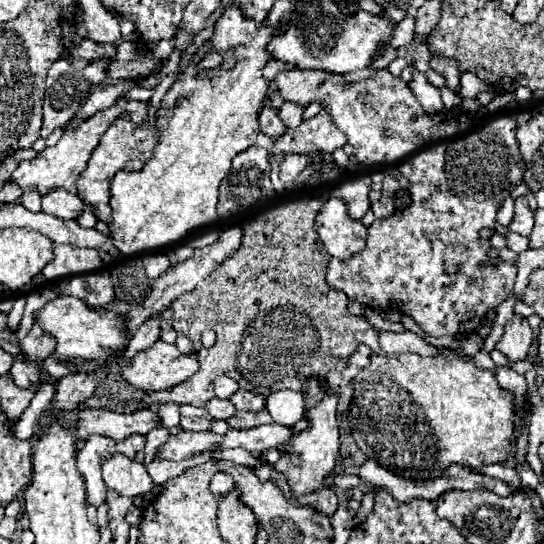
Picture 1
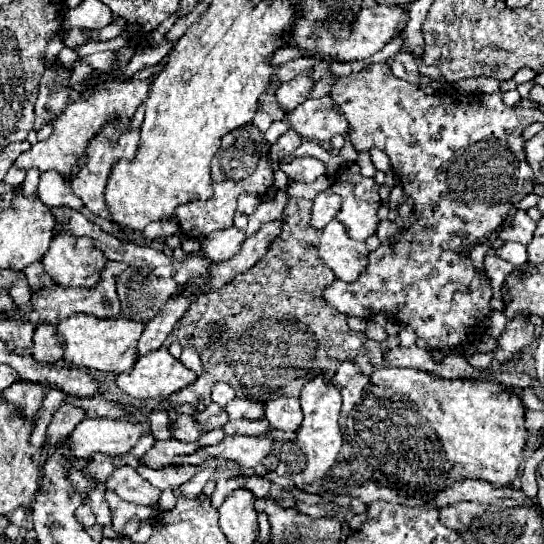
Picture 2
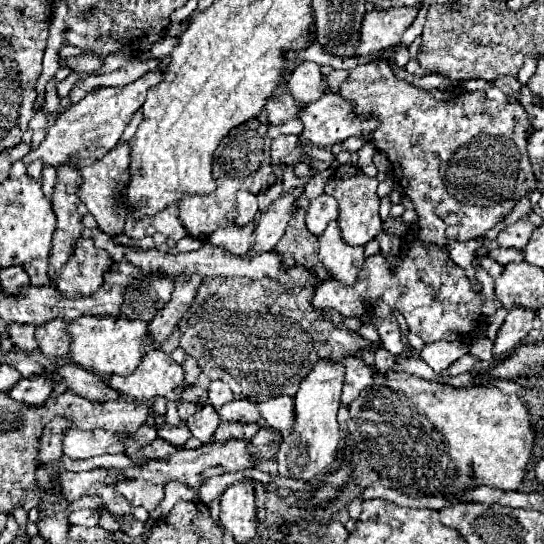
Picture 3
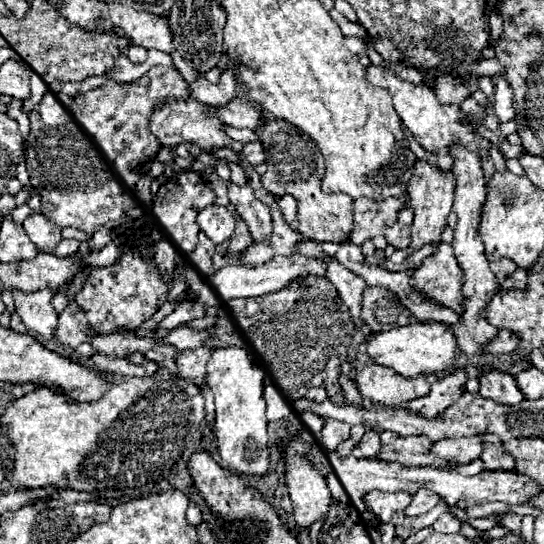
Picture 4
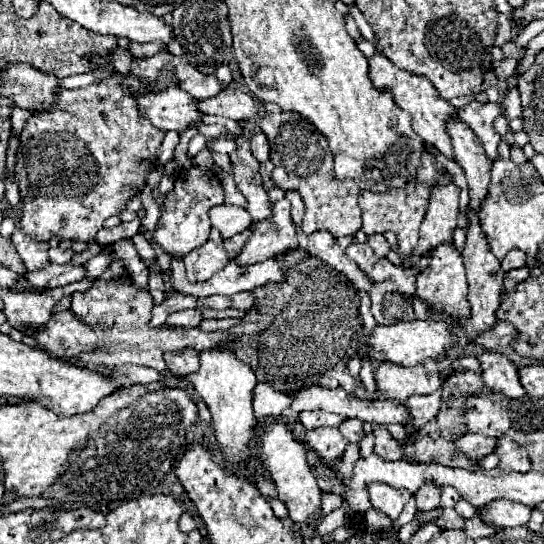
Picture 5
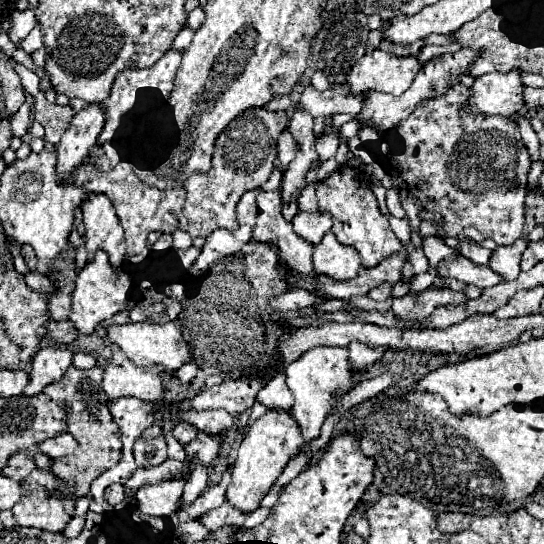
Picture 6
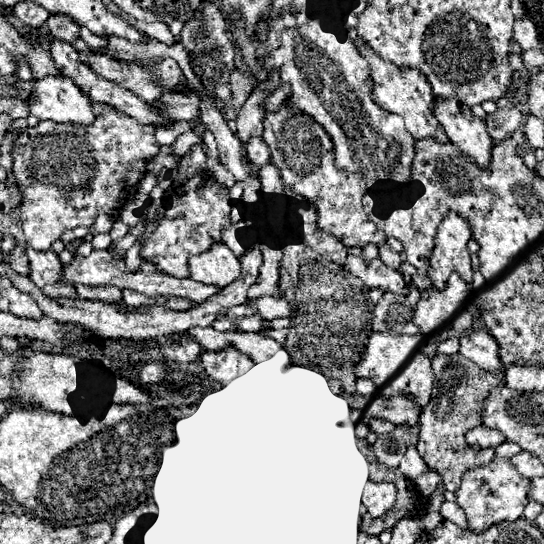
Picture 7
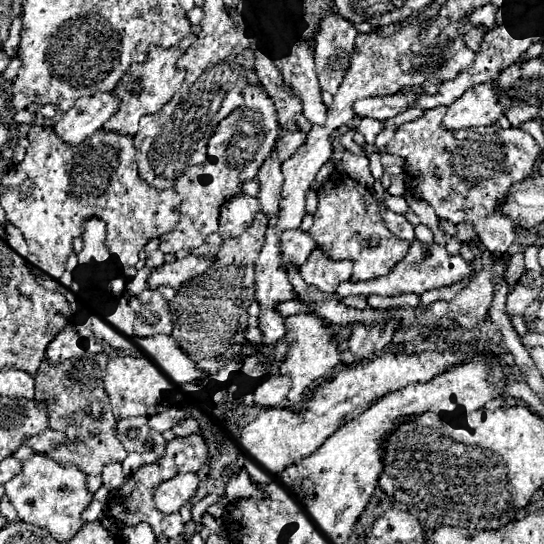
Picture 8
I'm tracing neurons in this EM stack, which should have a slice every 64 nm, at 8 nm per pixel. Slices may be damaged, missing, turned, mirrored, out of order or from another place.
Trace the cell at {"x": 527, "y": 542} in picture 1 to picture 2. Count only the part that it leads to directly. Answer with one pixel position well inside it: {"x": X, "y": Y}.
{"x": 513, "y": 543}

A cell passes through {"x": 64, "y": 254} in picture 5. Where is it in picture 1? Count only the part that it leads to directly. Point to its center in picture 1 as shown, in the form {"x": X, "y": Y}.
{"x": 517, "y": 244}

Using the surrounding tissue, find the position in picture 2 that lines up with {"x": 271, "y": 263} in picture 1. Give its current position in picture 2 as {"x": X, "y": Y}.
{"x": 277, "y": 281}

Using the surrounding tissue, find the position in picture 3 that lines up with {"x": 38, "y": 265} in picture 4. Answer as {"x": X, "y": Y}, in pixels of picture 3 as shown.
{"x": 517, "y": 273}

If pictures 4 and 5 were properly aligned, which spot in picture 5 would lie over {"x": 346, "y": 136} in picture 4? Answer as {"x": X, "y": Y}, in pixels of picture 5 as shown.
{"x": 354, "y": 131}

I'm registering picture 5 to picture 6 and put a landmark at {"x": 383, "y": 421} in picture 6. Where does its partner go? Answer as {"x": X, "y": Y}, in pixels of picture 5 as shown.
{"x": 160, "y": 421}

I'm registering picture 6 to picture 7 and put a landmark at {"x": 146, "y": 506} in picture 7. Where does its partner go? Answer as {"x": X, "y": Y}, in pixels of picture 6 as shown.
{"x": 403, "y": 500}

